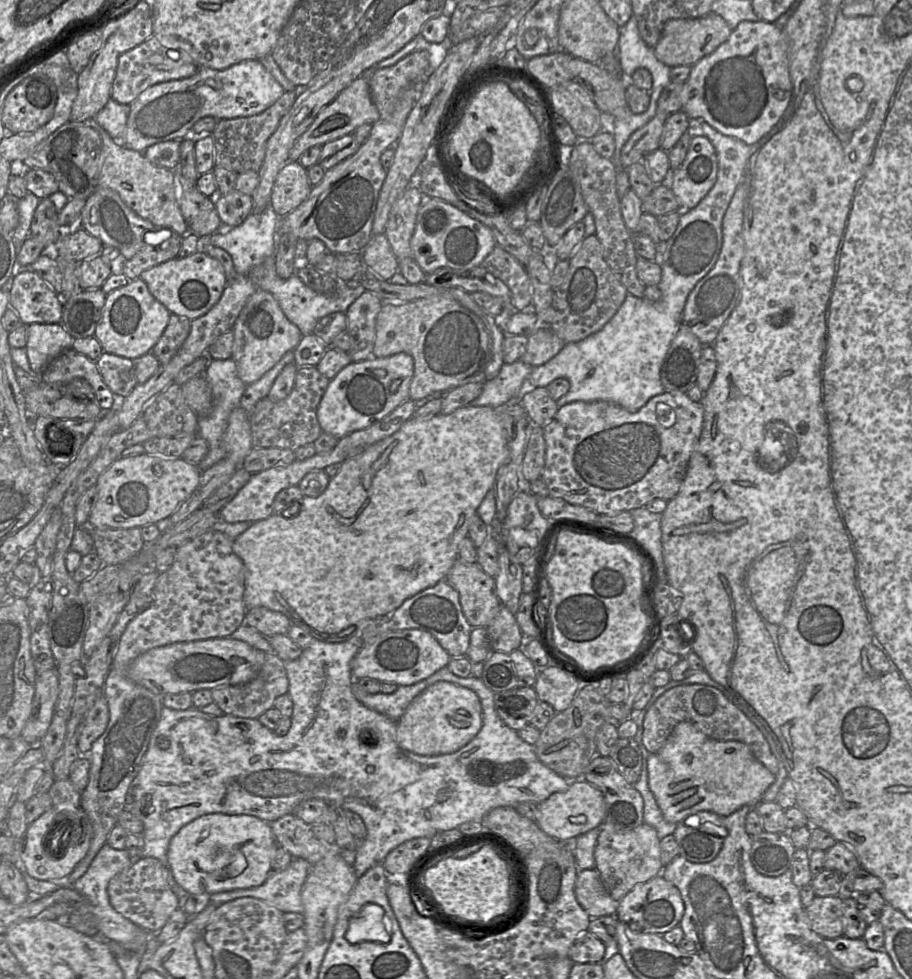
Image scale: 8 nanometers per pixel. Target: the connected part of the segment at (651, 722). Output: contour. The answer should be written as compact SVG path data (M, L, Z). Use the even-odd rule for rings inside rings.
M690 684L676 686L662 694L647 711L643 720L642 743L648 753L657 752L679 722L691 723L714 740L745 743L760 763L772 774L777 774L779 770L777 761L762 733L732 699L728 699L718 689L705 684Z

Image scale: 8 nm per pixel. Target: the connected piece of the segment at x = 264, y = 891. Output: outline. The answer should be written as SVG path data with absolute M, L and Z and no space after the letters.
M292 858L287 869L280 872L271 870L260 886L212 894L210 903L218 907L236 899L254 898L275 907L282 913L303 914L301 891L310 869L311 865L306 860Z

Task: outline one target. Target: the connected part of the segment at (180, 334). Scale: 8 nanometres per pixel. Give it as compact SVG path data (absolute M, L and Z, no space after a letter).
M171 314L162 336L152 348L160 364L168 363L180 350L191 329L191 320L187 317Z

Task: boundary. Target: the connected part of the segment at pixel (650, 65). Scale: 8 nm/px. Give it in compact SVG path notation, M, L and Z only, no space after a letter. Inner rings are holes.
M634 16L619 29L617 57L622 74L627 81L630 81L635 71L641 68L648 70L652 75L653 85L649 108L644 113L632 114L630 121L644 123L651 116L654 118L660 94L671 83L671 68L659 62L654 50L642 40L638 30L638 23Z

